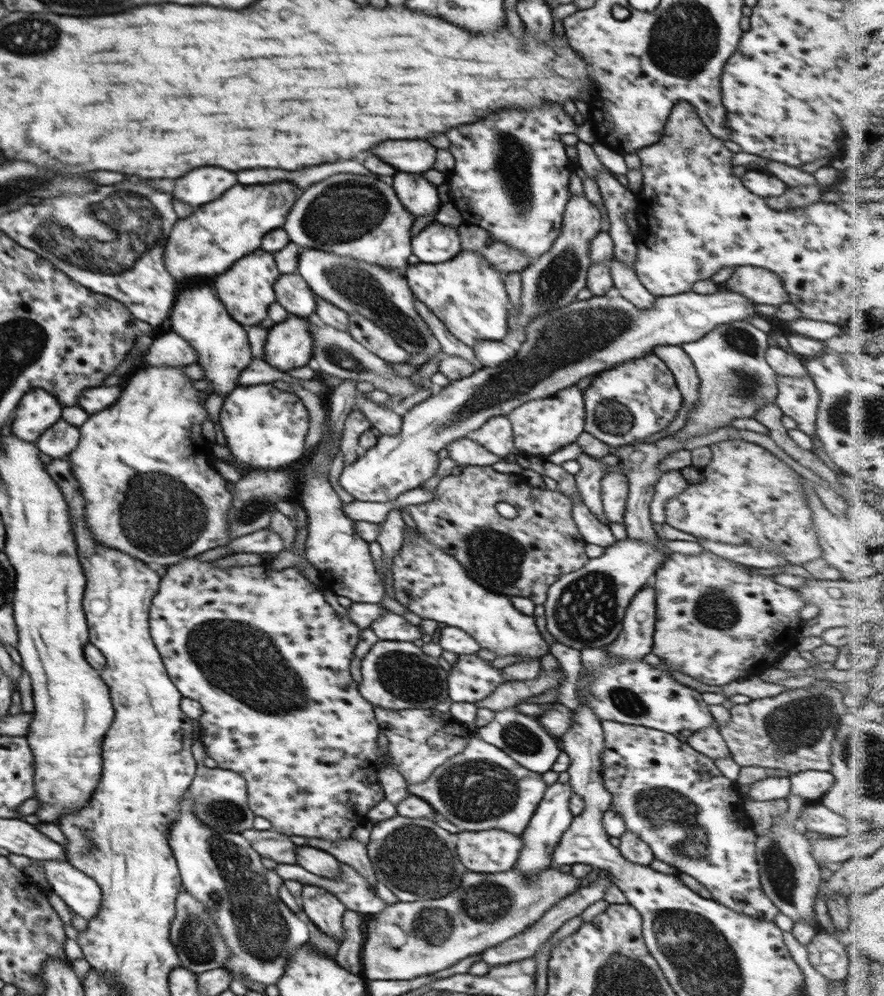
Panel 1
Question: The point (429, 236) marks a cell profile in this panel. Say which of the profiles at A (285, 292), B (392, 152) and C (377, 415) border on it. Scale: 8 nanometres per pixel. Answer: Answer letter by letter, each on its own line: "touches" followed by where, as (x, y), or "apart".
A: apart
B: apart
C: apart

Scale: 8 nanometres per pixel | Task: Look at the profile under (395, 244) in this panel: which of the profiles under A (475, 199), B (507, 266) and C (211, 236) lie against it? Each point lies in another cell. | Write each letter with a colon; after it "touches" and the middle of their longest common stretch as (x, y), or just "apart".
A: apart
B: apart
C: touches (291, 208)

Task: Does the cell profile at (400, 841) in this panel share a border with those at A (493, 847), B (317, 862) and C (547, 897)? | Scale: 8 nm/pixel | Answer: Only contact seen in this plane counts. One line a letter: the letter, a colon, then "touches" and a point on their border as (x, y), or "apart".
A: touches (457, 854)
B: apart
C: touches (435, 897)

